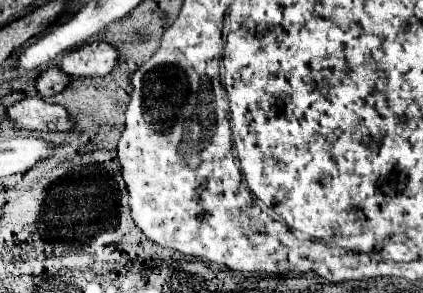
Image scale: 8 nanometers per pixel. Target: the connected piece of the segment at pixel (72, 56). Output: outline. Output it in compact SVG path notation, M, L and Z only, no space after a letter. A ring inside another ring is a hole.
M105 41L85 43L65 53L61 69L71 77L105 77L119 63L119 49Z

